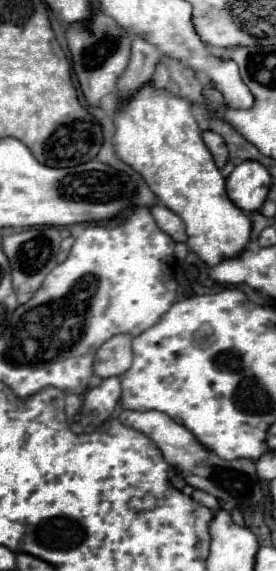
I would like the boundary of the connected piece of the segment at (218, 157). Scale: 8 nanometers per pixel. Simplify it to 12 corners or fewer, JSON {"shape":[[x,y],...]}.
{"shape":[[203,131],[203,141],[221,169],[229,159],[223,137]]}

